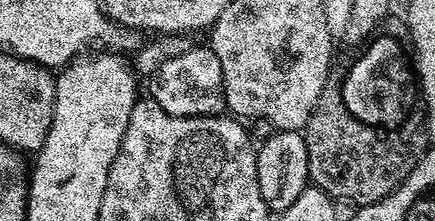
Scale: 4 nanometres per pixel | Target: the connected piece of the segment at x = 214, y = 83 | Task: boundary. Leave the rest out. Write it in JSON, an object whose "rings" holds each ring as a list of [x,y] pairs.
{"rings":[[[190,46],[186,53],[167,58],[148,77],[148,95],[172,116],[219,116],[226,111],[223,66],[208,46]]]}

